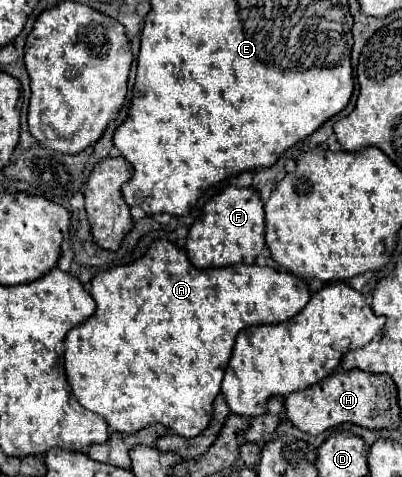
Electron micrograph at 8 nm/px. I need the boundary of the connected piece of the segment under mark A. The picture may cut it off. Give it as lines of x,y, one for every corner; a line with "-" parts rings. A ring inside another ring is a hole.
161,238
153,240
149,250
139,260
131,262
129,266
117,266
117,268
97,272
95,278
91,280
91,296
97,304
97,310
89,320
85,320
83,324
69,330
69,334
65,338
65,344
63,344
65,374
67,374
67,380
69,380
69,386
75,394
75,398
79,400
79,404
83,408
99,414
111,426
111,430
115,430
115,432
133,434
133,432
137,432
137,430
141,430
141,428
145,428
153,422
159,422
159,424
167,426
169,430
173,430
179,436
193,438
209,424
211,404
213,404
215,396
219,394
221,380
223,380
223,374
225,374
225,368
227,368
237,332
247,328
247,326
253,326
253,324
263,324
263,322
265,324
277,324
277,322
293,318
297,312
301,312
305,308
305,304
309,302
309,294
311,292
307,288
307,282
297,278
295,274
281,272
281,270
275,270
275,268
269,268
269,266
257,266
257,264
253,264
253,266
237,264
237,266
225,266
225,268
199,270
199,268
191,266
191,262
187,260
187,254
183,250
179,250
173,242
161,240

